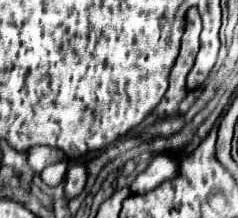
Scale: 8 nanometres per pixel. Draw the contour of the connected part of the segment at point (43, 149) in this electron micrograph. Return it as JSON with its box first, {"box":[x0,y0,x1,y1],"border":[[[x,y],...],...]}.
{"box":[26,146,66,174],"border":[[[36,146],[36,148],[30,148],[26,152],[26,158],[28,158],[28,164],[30,168],[40,174],[46,166],[50,166],[52,162],[58,162],[58,160],[64,160],[66,154],[62,154],[60,150],[54,150],[50,146]]]}

